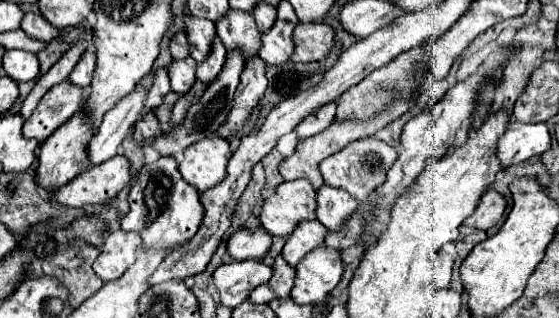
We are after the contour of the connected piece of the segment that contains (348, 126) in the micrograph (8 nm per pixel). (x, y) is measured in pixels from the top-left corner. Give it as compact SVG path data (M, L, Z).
M420 79L420 87L416 87L416 95L412 95L412 99L404 99L404 103L392 103L392 107L388 107L388 111L384 111L384 115L376 115L376 117L372 117L372 119L368 119L368 121L348 119L348 121L344 121L344 123L332 123L332 125L330 125L328 129L324 129L322 133L316 133L316 135L312 135L312 137L308 137L308 139L298 139L298 145L296 145L294 155L292 155L292 157L286 157L286 159L280 163L280 167L278 167L280 175L284 177L284 181L308 179L308 181L312 183L312 187L320 189L320 187L324 185L322 175L320 175L320 171L318 171L320 161L326 159L326 157L330 157L330 155L334 155L334 153L338 153L342 147L346 147L348 143L352 143L352 141L356 141L356 139L374 135L376 131L380 131L382 127L386 127L390 121L398 119L398 117L404 115L406 111L410 111L410 107L412 107L410 103L416 101L416 97L418 97L424 81L426 81L426 79Z

